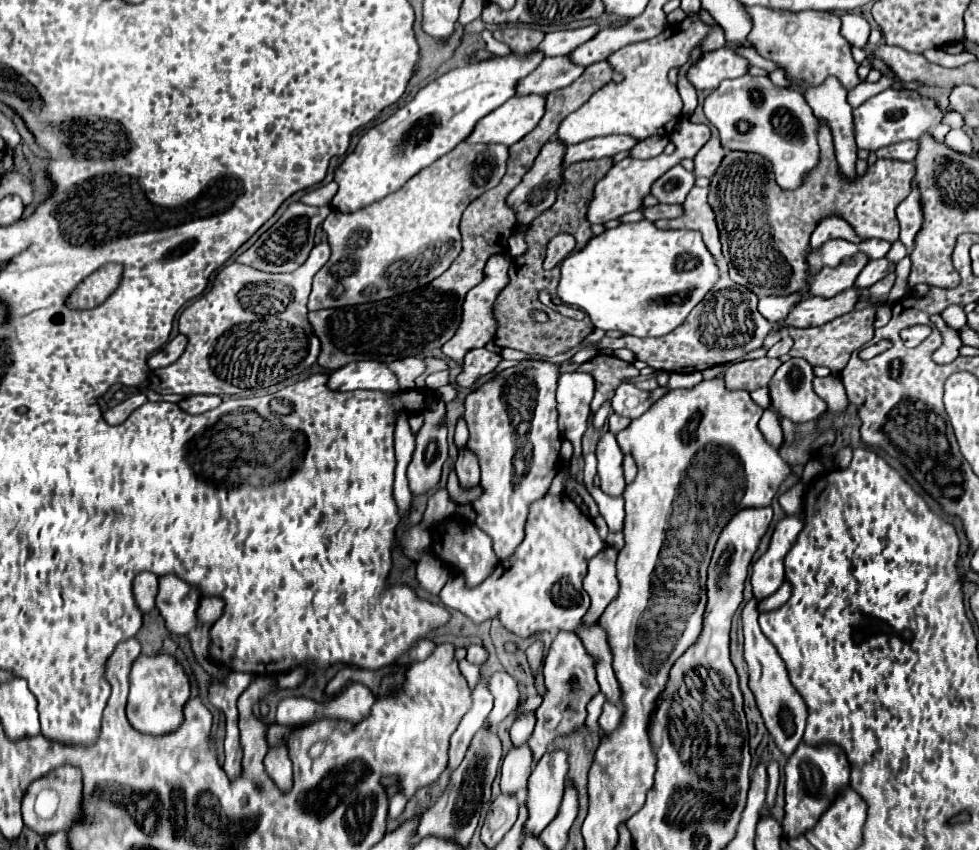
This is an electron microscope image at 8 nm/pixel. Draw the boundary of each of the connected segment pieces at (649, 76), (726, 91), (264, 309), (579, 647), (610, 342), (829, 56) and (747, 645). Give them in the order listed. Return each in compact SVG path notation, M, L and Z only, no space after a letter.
M689 15L685 21L677 25L667 25L663 33L659 33L653 39L631 43L619 51L615 51L609 57L611 67L625 75L621 83L607 83L601 87L591 99L581 105L577 111L573 111L557 131L557 139L561 139L565 145L575 145L591 137L601 135L615 135L615 133L627 133L639 141L651 137L651 135L665 135L669 137L681 119L683 101L677 91L677 85L669 81L669 71L683 67L691 51L695 47L701 49L701 55L721 49L725 45L725 35L719 25L707 25L701 21L699 15Z
M769 77L725 79L705 99L705 115L717 127L725 151L745 151L761 155L771 163L775 183L781 189L797 189L807 173L819 163L817 129L819 121L795 89L781 89Z
M323 241L293 273L273 275L239 263L225 265L211 289L181 313L179 333L187 337L187 349L175 363L149 373L149 389L161 395L239 395L309 369L321 343L307 321L307 297L313 275L329 257L331 247Z
M561 631L553 639L551 649L549 649L549 653L545 657L543 675L545 675L547 693L543 695L543 703L535 711L537 723L535 723L535 729L533 729L531 737L529 737L529 747L533 751L535 761L539 761L543 757L545 747L555 737L565 735L565 733L569 733L569 731L573 731L573 729L577 729L577 727L581 727L585 723L585 717L587 717L585 705L599 691L599 683L597 683L595 671L593 671L593 659L587 655L581 639L575 633Z
M721 277L715 283L715 289L699 301L699 305L689 313L687 321L679 325L679 329L673 329L671 333L663 337L603 337L599 341L599 349L621 349L627 347L635 353L635 357L655 371L667 371L667 373L691 373L691 371L703 371L707 367L723 365L727 361L739 359L745 353L757 349L763 345L765 335L773 329L773 325L757 311L757 297L741 287L735 285L729 277Z
M749 7L747 13L753 19L753 33L749 35L749 41L755 45L757 53L763 55L765 59L771 59L781 65L781 69L787 71L787 75L799 83L799 85L819 85L823 83L829 75L839 77L845 89L855 87L859 81L857 77L857 63L853 61L851 55L851 45L847 39L841 35L841 19L835 13L819 13L819 11L801 11L801 13L781 13L775 9L767 7Z
M753 597L747 602L741 614L744 633L744 660L747 661L747 667L749 667L749 689L755 695L757 707L761 711L765 727L769 729L775 745L789 757L797 749L799 741L803 739L805 721L807 721L807 705L803 705L803 697L791 685L789 673L783 665L783 659L779 657L779 653L775 653L775 647L761 633L758 616L757 600Z

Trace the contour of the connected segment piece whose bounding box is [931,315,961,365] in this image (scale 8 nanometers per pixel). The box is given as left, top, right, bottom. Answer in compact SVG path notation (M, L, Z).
M933 315L931 321L933 321L933 325L939 329L939 333L941 333L941 337L943 337L941 347L933 353L931 359L941 365L953 362L959 357L959 347L961 347L959 335L955 335L955 329L951 329L945 321L941 321L939 315Z

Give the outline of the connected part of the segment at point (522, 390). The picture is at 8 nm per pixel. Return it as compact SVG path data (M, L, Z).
M521 361L517 367L501 371L493 381L485 383L481 389L469 393L465 399L465 421L469 429L467 447L477 453L481 465L481 497L473 501L473 509L477 513L475 525L483 529L491 541L495 555L503 561L507 559L523 541L523 529L527 523L529 507L533 501L543 497L561 467L559 447L561 435L557 429L557 389L559 365L545 361Z

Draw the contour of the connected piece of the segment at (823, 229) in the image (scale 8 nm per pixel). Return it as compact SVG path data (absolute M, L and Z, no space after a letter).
M827 217L813 231L811 249L819 249L819 245L823 245L823 241L829 241L829 239L835 239L835 237L843 237L845 241L863 241L861 237L855 235L855 231L851 229L849 223L845 223L839 217Z

